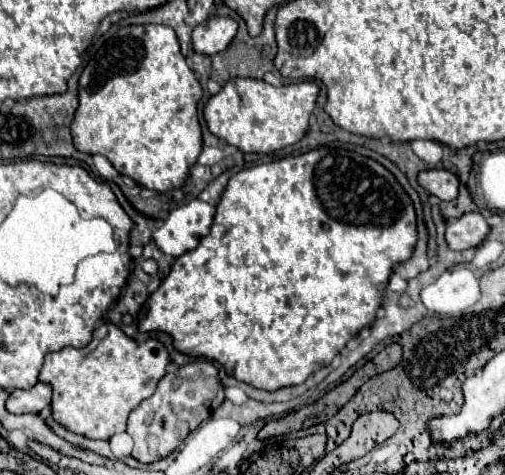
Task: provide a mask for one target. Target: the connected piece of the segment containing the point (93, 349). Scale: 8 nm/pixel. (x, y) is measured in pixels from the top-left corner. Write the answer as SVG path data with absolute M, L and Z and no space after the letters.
M102 322L102 324L96 326L94 338L88 346L84 346L84 348L64 348L64 350L58 350L58 352L50 352L46 356L42 370L40 370L40 382L52 384L52 388L54 388L52 414L62 426L66 426L68 430L82 434L86 438L108 440L116 432L126 430L128 414L142 400L146 400L154 394L160 378L164 378L164 374L166 374L168 364L170 364L168 350L160 340L150 338L148 342L140 344L140 342L128 338L116 324Z

